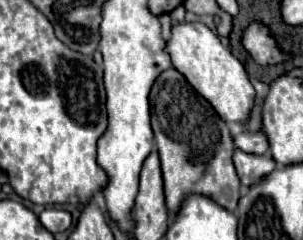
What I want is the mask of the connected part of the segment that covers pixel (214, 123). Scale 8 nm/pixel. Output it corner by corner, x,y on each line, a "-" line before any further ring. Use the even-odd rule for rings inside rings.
169,68
159,74
151,94
151,126
161,156
165,198
169,214
179,210
183,196
205,194
227,210
235,210
239,202
239,178
233,166
233,138
227,124
217,116
211,104
193,90
181,72

